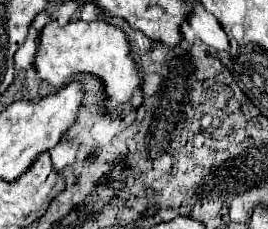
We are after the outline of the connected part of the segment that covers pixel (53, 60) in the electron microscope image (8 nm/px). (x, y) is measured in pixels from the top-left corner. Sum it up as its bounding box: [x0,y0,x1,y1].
[34,21,140,113]

